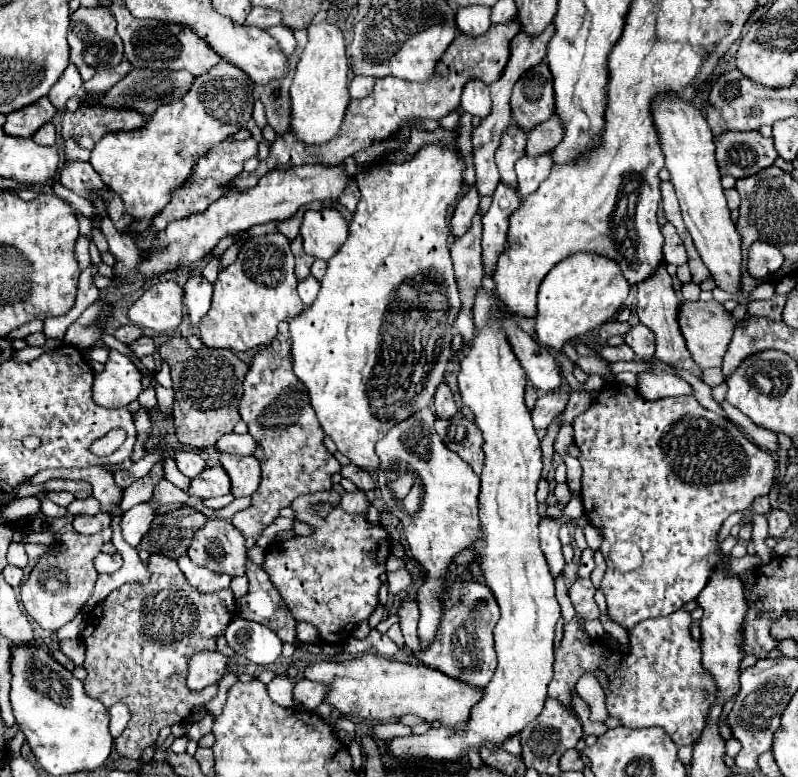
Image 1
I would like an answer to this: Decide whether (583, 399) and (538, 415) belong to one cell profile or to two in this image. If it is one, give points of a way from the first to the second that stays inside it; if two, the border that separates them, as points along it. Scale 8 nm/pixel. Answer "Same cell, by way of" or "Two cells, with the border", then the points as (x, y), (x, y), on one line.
Two cells, with the border (560, 417), (562, 416), (562, 413), (566, 410), (566, 407), (568, 406), (568, 401), (570, 400), (571, 393)

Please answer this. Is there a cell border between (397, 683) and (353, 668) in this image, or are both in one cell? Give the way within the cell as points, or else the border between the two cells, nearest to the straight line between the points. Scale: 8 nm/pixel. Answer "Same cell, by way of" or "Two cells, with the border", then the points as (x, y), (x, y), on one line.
Same cell, by way of (375, 677)

